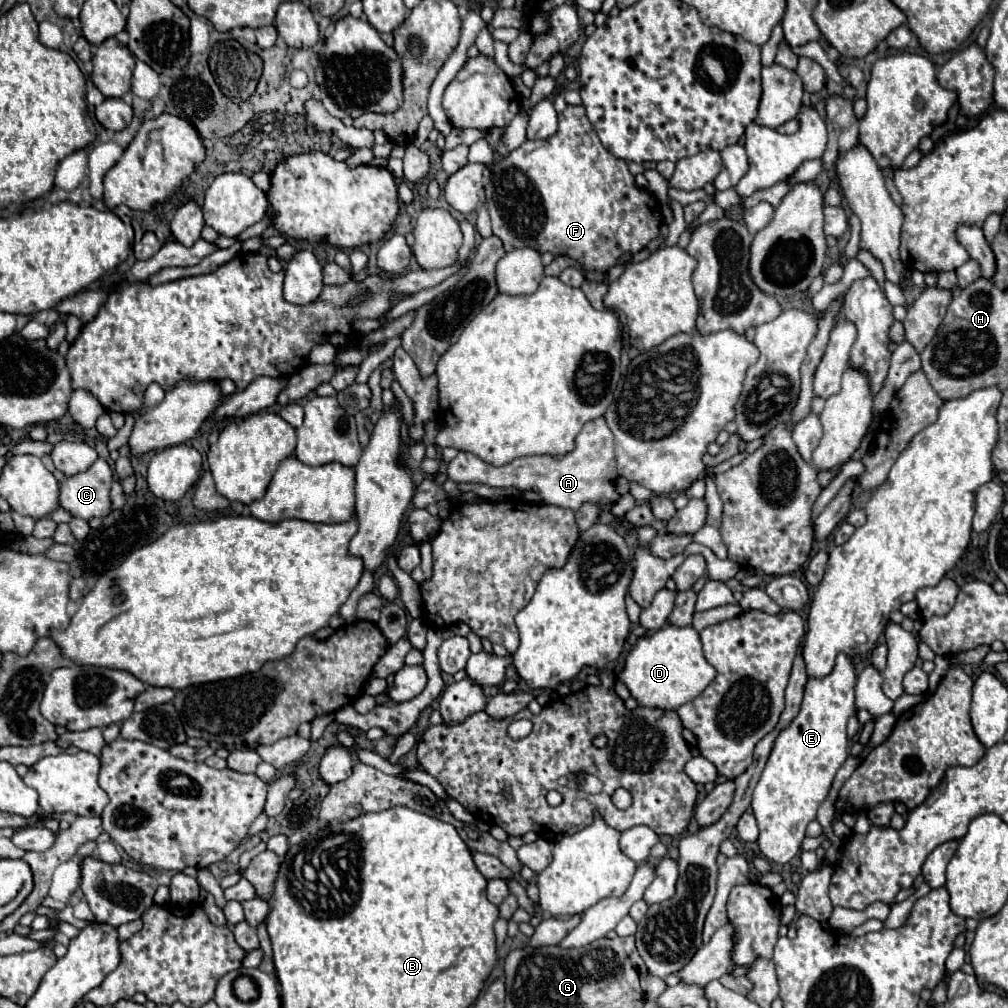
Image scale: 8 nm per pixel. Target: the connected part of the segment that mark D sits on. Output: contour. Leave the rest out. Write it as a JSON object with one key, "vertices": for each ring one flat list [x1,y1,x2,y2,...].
{"vertices":[[665,624,661,630,639,638,625,660,625,670,619,678,627,684,631,696,647,708,677,710,697,698,717,676,715,668,705,660,699,632,693,626]]}

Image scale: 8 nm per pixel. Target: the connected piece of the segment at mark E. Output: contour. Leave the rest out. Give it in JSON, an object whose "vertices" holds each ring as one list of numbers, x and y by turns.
{"vertices":[[837,654,837,664,831,674,823,678,809,678,805,684,805,696,799,714,791,720,787,728,779,732,779,736,773,742,769,760,765,764,765,770,753,790,753,814,759,824,759,850,761,854,775,862,775,864,787,864,799,850,801,842,805,838,805,828,811,820,817,816,819,804,827,798,829,788,833,784,835,772,841,768,841,764,847,760,847,720,857,712,853,702,853,688,855,688,855,666,847,654]]}

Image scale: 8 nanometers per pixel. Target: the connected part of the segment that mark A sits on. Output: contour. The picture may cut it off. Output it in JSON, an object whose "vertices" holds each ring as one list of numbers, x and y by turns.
{"vertices":[[595,418,587,422,575,438,575,448,561,460,553,456,527,456,517,458,505,466,491,466,477,458,471,452,459,452,447,468,449,480,461,482,479,482,495,488,517,488,519,492,535,492,541,502,555,504,577,512,585,502,597,504,599,508,611,506,619,500,615,490,615,452,613,452,613,432,609,430,605,418]]}

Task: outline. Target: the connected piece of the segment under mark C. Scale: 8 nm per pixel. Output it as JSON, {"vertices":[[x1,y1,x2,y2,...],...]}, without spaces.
{"vertices":[[99,458,87,472,75,474,61,484,59,506,83,520,105,518,111,512,111,484,113,468,107,460]]}

